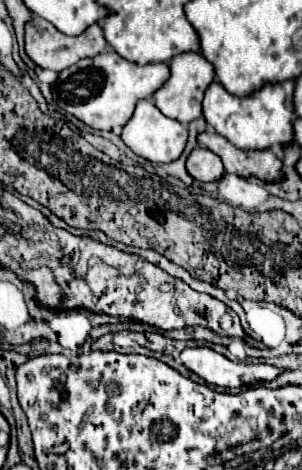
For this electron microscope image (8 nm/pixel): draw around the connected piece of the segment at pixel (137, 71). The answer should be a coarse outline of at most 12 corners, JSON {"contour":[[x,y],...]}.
{"contour":[[107,48],[63,70],[53,100],[121,130],[169,80]]}

